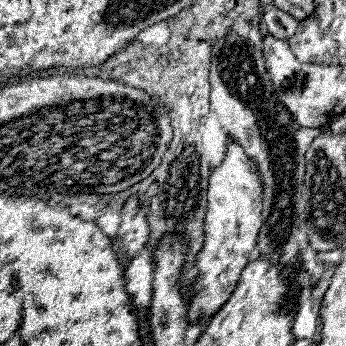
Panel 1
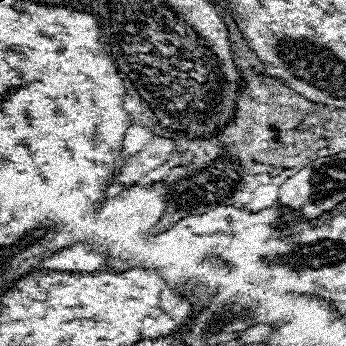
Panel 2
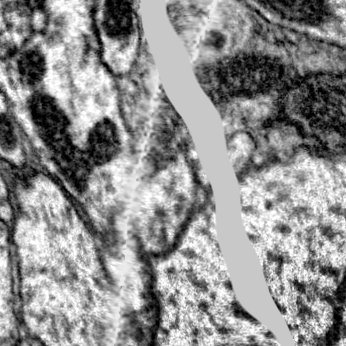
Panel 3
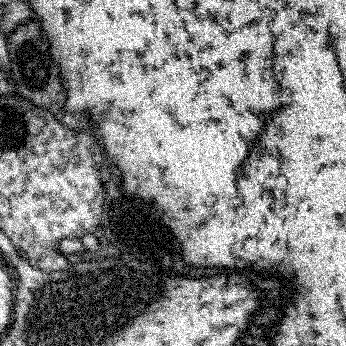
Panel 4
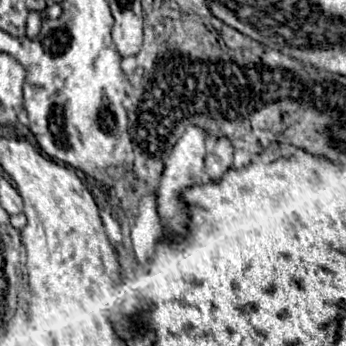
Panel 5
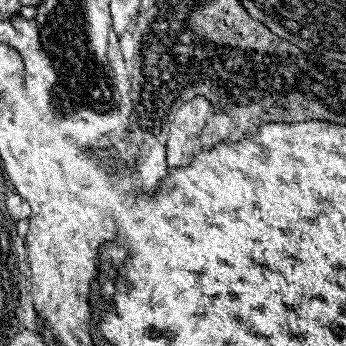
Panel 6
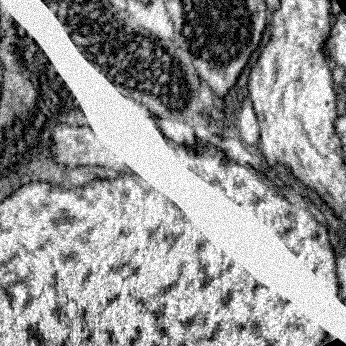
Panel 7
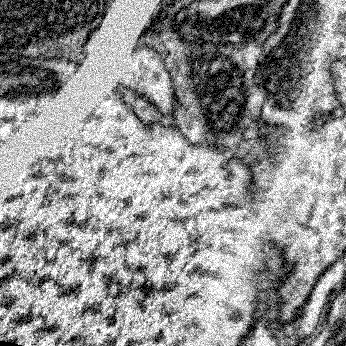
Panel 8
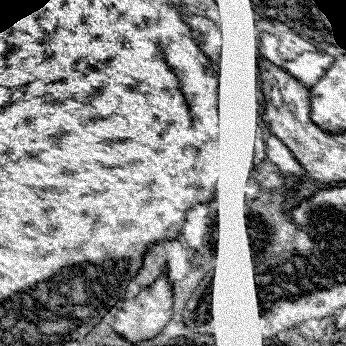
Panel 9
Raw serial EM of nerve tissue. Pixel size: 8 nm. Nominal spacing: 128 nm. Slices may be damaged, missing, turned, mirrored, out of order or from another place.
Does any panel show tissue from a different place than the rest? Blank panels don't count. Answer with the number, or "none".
4

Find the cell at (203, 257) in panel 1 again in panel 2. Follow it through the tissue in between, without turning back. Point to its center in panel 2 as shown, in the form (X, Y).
(225, 244)

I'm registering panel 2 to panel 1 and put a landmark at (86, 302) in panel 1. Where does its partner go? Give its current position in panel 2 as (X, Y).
(34, 171)

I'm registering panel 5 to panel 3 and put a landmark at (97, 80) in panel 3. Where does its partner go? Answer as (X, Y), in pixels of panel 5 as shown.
(104, 71)

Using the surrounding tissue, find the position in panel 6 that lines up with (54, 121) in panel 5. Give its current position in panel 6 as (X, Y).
(59, 111)

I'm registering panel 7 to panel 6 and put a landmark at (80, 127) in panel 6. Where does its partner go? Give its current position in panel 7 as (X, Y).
(241, 82)

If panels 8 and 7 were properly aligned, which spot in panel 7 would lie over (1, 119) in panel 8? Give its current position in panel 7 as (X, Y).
(12, 265)

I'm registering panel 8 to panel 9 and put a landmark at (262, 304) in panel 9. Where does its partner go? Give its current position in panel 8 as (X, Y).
(191, 21)

